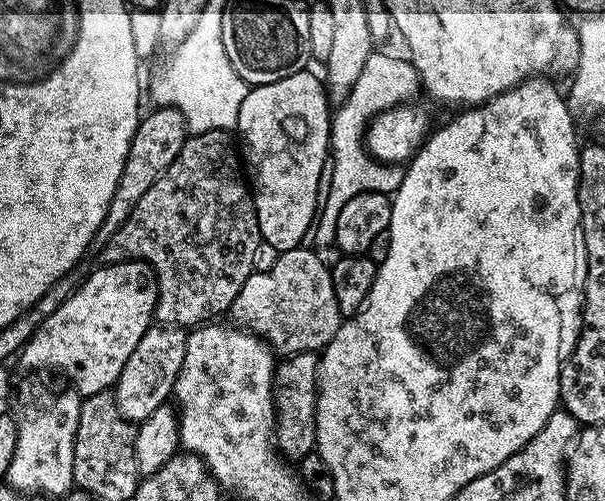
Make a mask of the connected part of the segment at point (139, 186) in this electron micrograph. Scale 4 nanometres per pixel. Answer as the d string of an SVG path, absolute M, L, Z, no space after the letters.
M153 107L150 110L149 114L146 112L138 120L127 159L123 163L123 175L119 175L119 183L115 183L115 195L111 195L107 215L103 215L103 223L93 236L94 250L100 251L111 239L111 235L115 235L115 231L119 231L123 223L127 223L127 215L135 211L135 203L139 203L143 191L147 191L147 187L151 187L151 183L155 183L155 179L159 179L159 175L163 175L163 171L171 167L175 155L179 155L183 147L187 136L183 115L172 107Z

